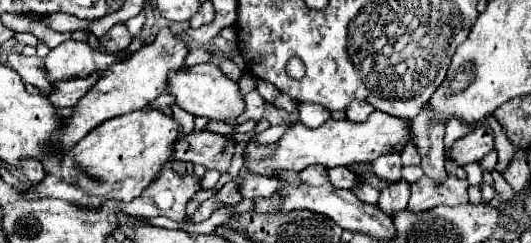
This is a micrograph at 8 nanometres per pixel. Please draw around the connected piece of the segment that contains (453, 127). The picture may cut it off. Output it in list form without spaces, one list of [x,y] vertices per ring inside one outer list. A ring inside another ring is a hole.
[[[451,117],[447,122],[447,126],[445,129],[444,135],[445,151],[446,152],[449,151],[449,149],[456,140],[462,138],[463,136],[466,136],[473,130],[475,130],[475,128],[473,128],[472,126],[470,126],[470,128],[465,128],[465,125],[463,123],[461,123],[459,120],[455,120],[454,117]]]

